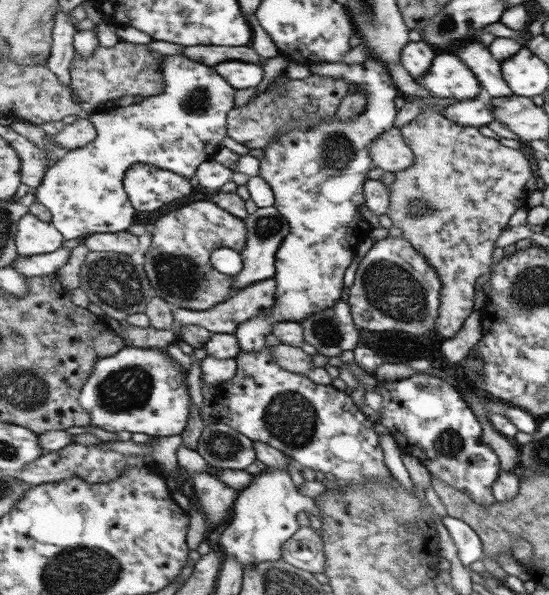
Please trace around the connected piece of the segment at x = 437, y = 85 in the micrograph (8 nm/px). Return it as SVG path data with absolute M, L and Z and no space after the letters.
M437 52L427 71L415 83L435 98L455 98L457 101L472 99L480 86L470 69L450 52Z

